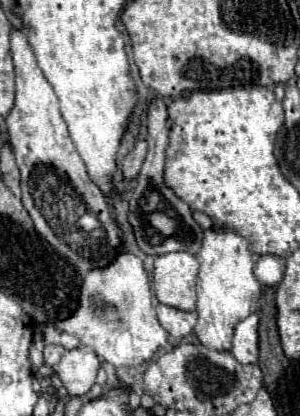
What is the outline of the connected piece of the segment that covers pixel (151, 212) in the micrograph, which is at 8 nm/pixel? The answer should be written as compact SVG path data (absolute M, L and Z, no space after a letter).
M160 98L150 100L148 104L148 154L138 174L138 184L130 198L128 208L128 222L134 230L136 244L144 254L160 256L168 252L190 252L198 254L202 246L202 234L204 230L194 222L192 210L186 202L182 202L166 184L164 184L164 152L168 146L168 112L166 104Z

